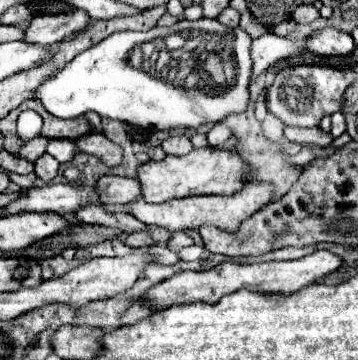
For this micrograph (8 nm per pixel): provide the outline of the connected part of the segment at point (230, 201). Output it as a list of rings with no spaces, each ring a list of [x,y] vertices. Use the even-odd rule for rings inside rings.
[[[253,178],[245,182],[245,186],[231,194],[231,196],[187,196],[187,198],[179,198],[179,200],[167,200],[167,202],[161,202],[161,204],[149,204],[149,202],[143,202],[143,198],[135,198],[135,202],[129,202],[125,204],[129,208],[129,212],[149,224],[149,226],[161,226],[161,228],[167,228],[169,232],[175,232],[175,230],[187,230],[187,228],[199,228],[203,224],[213,224],[217,228],[223,228],[223,230],[237,230],[239,224],[243,220],[247,220],[251,214],[255,214],[257,210],[261,210],[269,198],[273,194],[273,188],[267,186],[267,184],[261,184],[261,182],[255,182]]]

